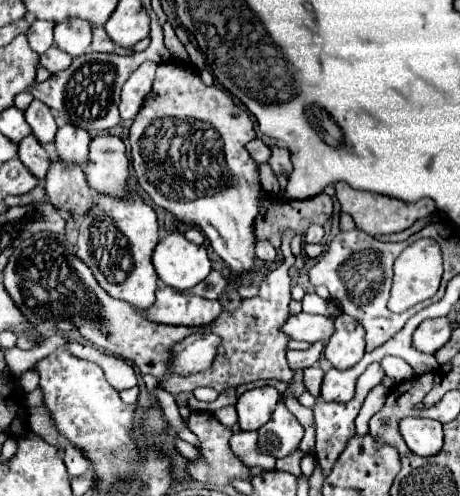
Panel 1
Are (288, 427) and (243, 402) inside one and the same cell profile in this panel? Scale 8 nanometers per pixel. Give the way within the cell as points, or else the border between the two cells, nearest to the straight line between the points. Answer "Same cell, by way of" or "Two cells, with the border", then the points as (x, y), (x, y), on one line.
Two cells, with the border (257, 431), (261, 428), (266, 428), (267, 423), (270, 421), (270, 418), (272, 418), (272, 414), (275, 412), (276, 404), (282, 399)

